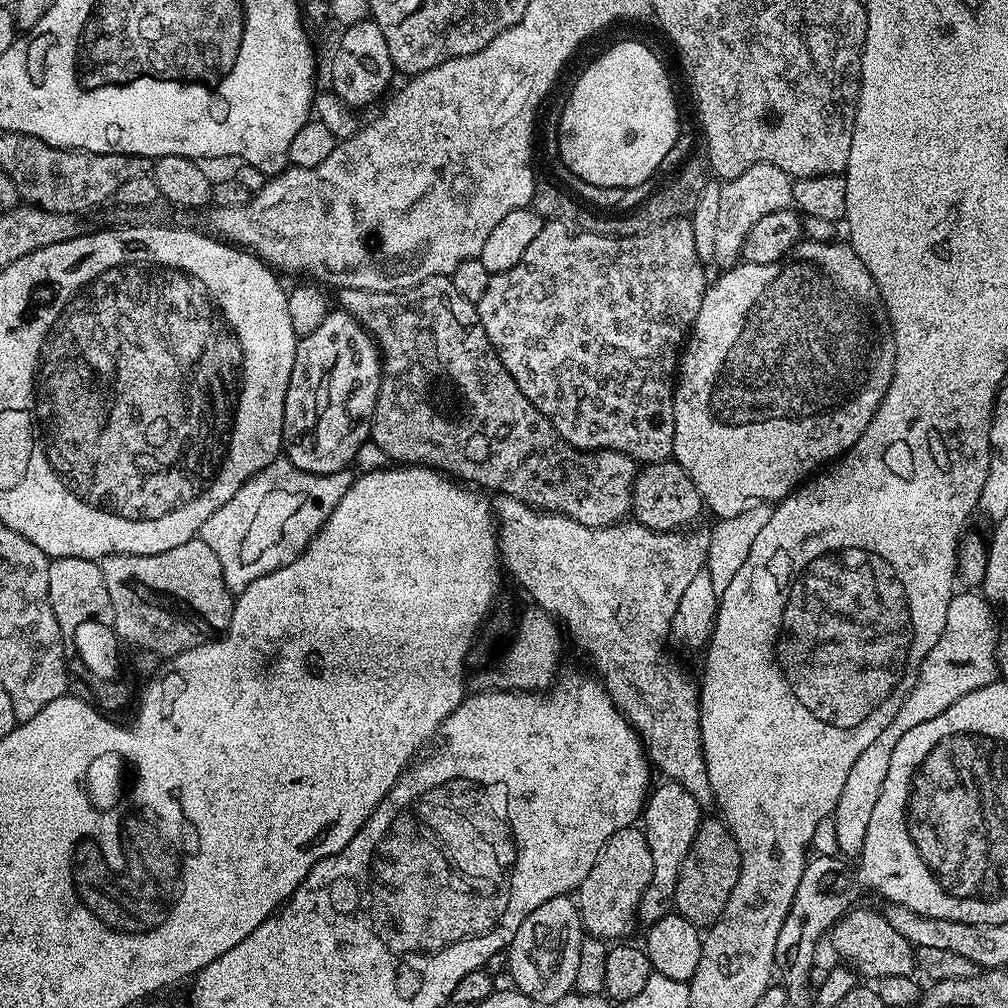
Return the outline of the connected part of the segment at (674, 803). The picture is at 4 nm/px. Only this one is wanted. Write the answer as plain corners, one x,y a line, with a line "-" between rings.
660,782
651,789
648,801
642,813
642,831
646,838
646,846
650,846
652,859
652,877
640,899
638,920
647,926
658,922
663,916
673,911
676,903
676,887
678,874
682,870
682,862
686,862
686,854
694,842
694,834
702,819
702,806
692,794
682,786
671,782

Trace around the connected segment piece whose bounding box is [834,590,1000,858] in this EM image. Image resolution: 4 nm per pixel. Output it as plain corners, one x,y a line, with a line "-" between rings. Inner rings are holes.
957,591
950,602
950,610
946,610
946,624
942,626
942,634
934,648
920,667
918,678
910,690
910,694
902,702
894,722
862,750
862,754
850,766
850,775
842,785
842,795
838,797
838,806
834,813
836,820
836,844
844,856
859,857
866,826
870,826
870,813
878,803
878,794
882,794
882,782
886,782
886,773
890,770
890,754
894,754
894,746
906,734
906,730
914,730
914,726
922,726
922,722
930,722
930,718
938,718
942,710
954,706
958,698
970,694
970,690
982,690
982,686
997,683
996,644
1000,640
998,619
993,605
984,599
979,591

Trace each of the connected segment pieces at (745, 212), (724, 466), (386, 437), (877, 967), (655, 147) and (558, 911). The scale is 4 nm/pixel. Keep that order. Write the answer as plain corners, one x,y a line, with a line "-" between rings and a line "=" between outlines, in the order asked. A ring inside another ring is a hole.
755,164
750,166
738,178
725,180
720,184
718,198
718,227
714,237
714,261
720,266
732,266
741,259
746,234
766,214
774,214
774,210
782,210
792,204
793,177
786,175
773,164
=
817,240
811,241
808,249
807,243
801,242
794,249
794,256
800,260
785,259
783,262
775,264
749,264
747,262
737,263
735,266
729,267
716,281
709,283
704,289
704,297
702,298
702,306
698,310
698,318
692,324
692,331
689,332
687,341
682,349
682,355
678,361
678,379
674,389
676,397
674,398
674,438
676,439
676,450
674,459
677,464
682,466
682,470
686,470
686,474
690,474
690,478
694,482
694,486
698,490
703,507
705,509
712,508
713,517
725,520
726,518
734,518
734,514
744,511
745,508
757,502
779,502
785,496
790,495
801,482
809,479
817,470
823,469
829,462
835,462
849,452
854,446
854,442
858,442
858,438
862,438
862,434
866,430
866,426
870,426
870,422
874,418
874,414
880,409
882,398
886,394
886,390
892,381
894,374
894,362
896,361
896,347
894,346
894,334
892,327
888,321
888,311
884,308
884,300
880,297
878,286
874,282
874,278
870,274
870,270
866,270
866,266
862,262
862,258
858,258
858,254
854,254
852,245
847,242
833,242
823,244
=
431,276
426,278
426,282
413,288
403,288
401,292
371,292
370,290
346,287
341,287
339,292
339,307
343,311
349,312
373,336
380,350
382,371
378,398
372,415
370,440
388,455
389,461
399,462
404,466
429,466
451,474
477,489
493,488
491,490
493,493
509,496
518,502
529,504
531,508
539,508
546,512
562,512
564,515
582,522
582,526
590,526
591,528
605,528
607,524
623,521
631,513
632,484
636,480
638,471
637,461
621,452
603,450
586,452
583,448
575,448
567,444
558,434
558,430
554,430
552,423
532,405
530,398
526,398
526,394
522,394
522,390
518,390
518,382
514,382
514,378
510,378
506,366
502,366
502,362
490,342
490,338
486,338
486,330
480,321
479,307
473,301
462,298
462,294
458,294
458,289
449,277
=
853,907
844,913
830,929
832,948
841,956
845,965
851,966
861,977
912,976
916,968
914,946
894,926
890,926
885,915
871,912
868,908
=
624,40
608,48
580,77
576,76
568,100
561,107
560,159
564,165
588,183
600,187
620,187
633,190
659,173
663,158
678,138
682,115
676,109
676,96
668,81
664,64
644,44
=
571,895
542,902
542,906
538,906
538,910
534,910
522,926
518,926
518,934
514,934
506,949
506,969
514,976
518,991
529,996
537,1005
556,1005
558,998
576,987
578,958
584,939
586,933
580,922
580,910

